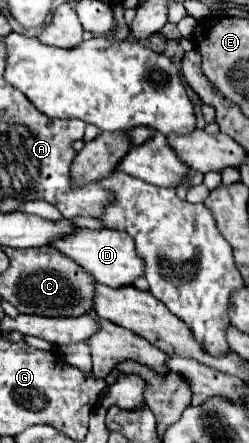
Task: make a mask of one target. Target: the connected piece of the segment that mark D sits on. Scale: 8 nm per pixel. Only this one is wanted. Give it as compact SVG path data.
M77 228L73 234L53 238L51 246L63 252L67 258L71 258L75 264L79 264L87 274L95 278L95 282L101 282L113 288L133 284L135 278L143 276L143 264L133 250L133 238L129 238L129 234L125 232L117 232L109 228L99 228L99 230Z

